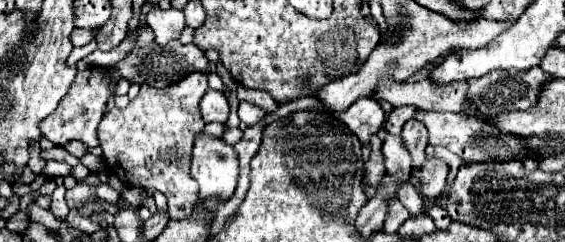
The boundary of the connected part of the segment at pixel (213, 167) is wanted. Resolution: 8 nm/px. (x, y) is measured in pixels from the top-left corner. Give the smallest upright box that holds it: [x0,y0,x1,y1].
[191,132,239,200]

